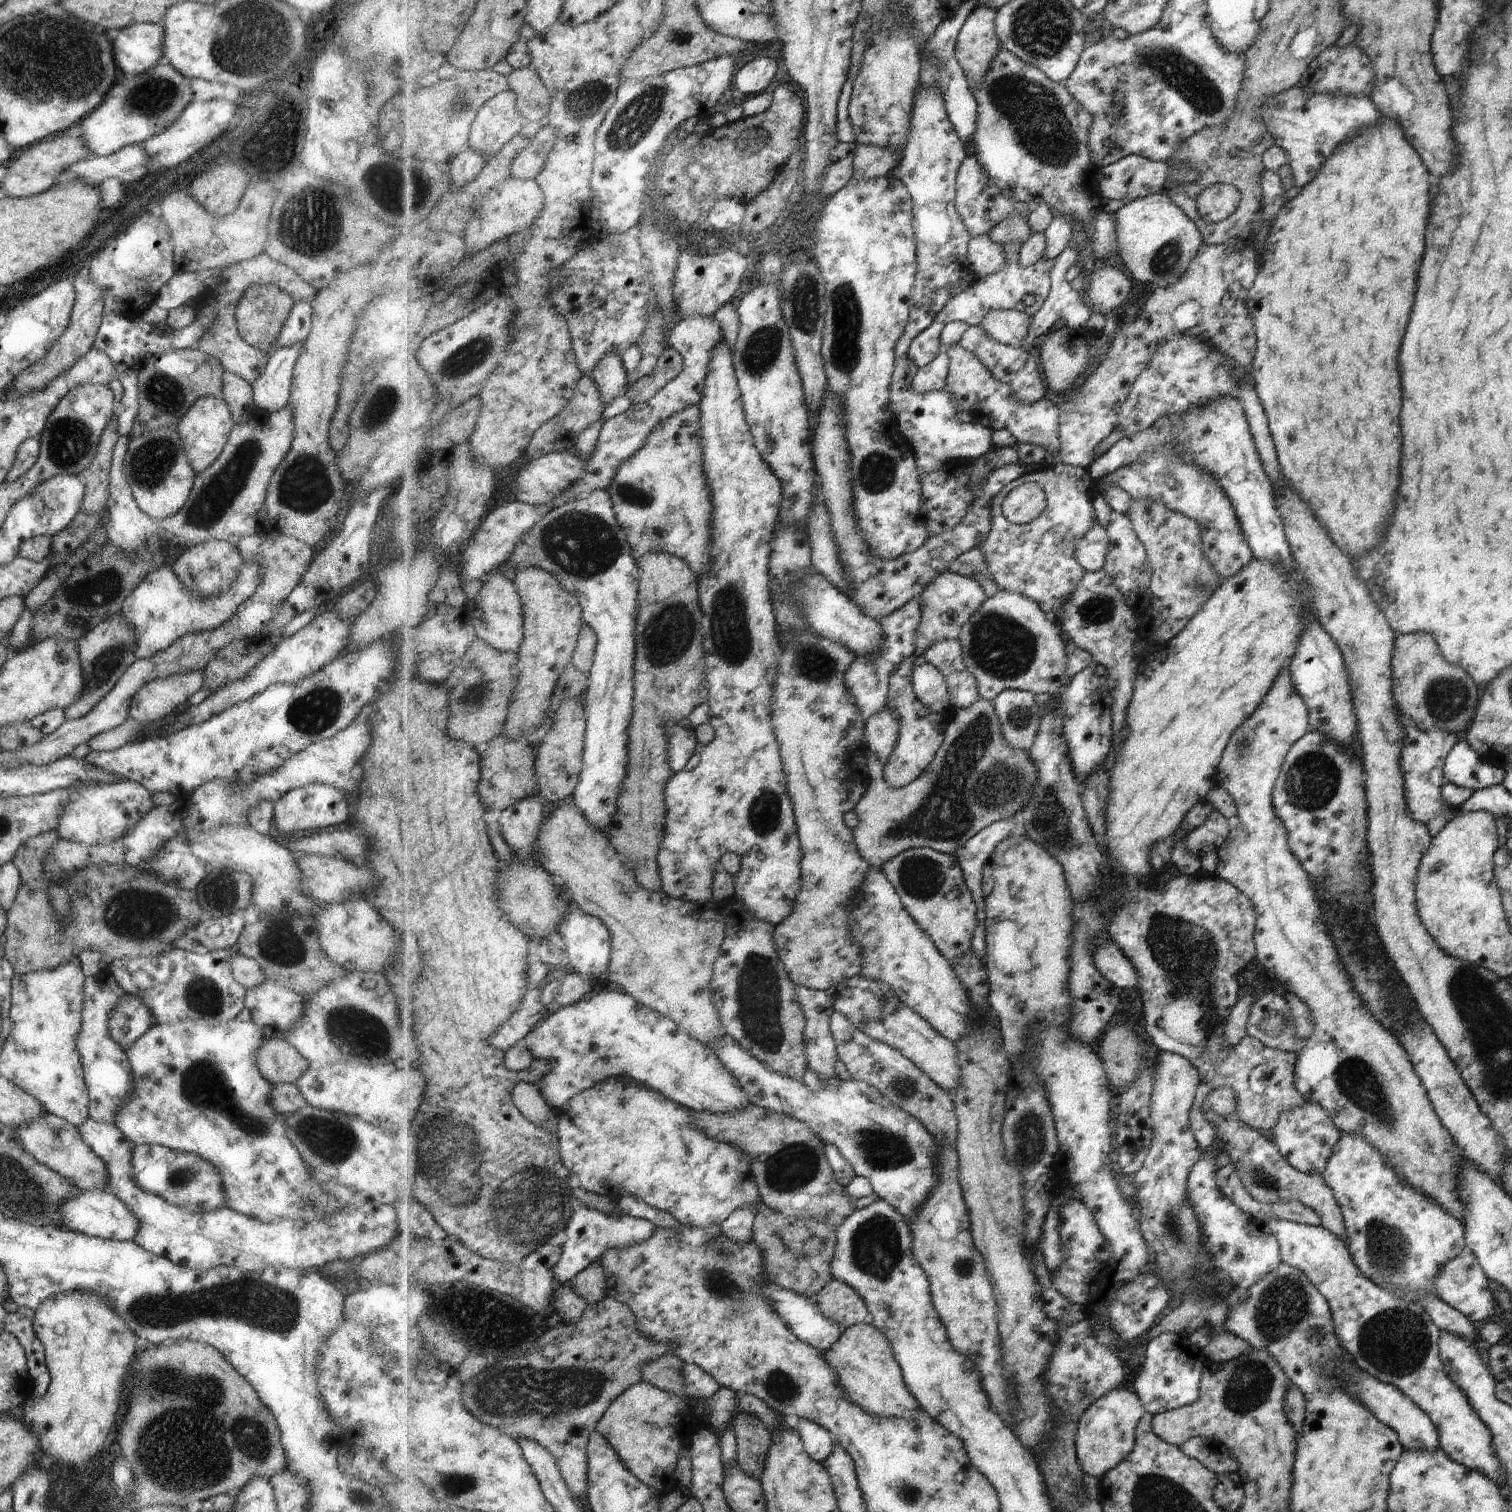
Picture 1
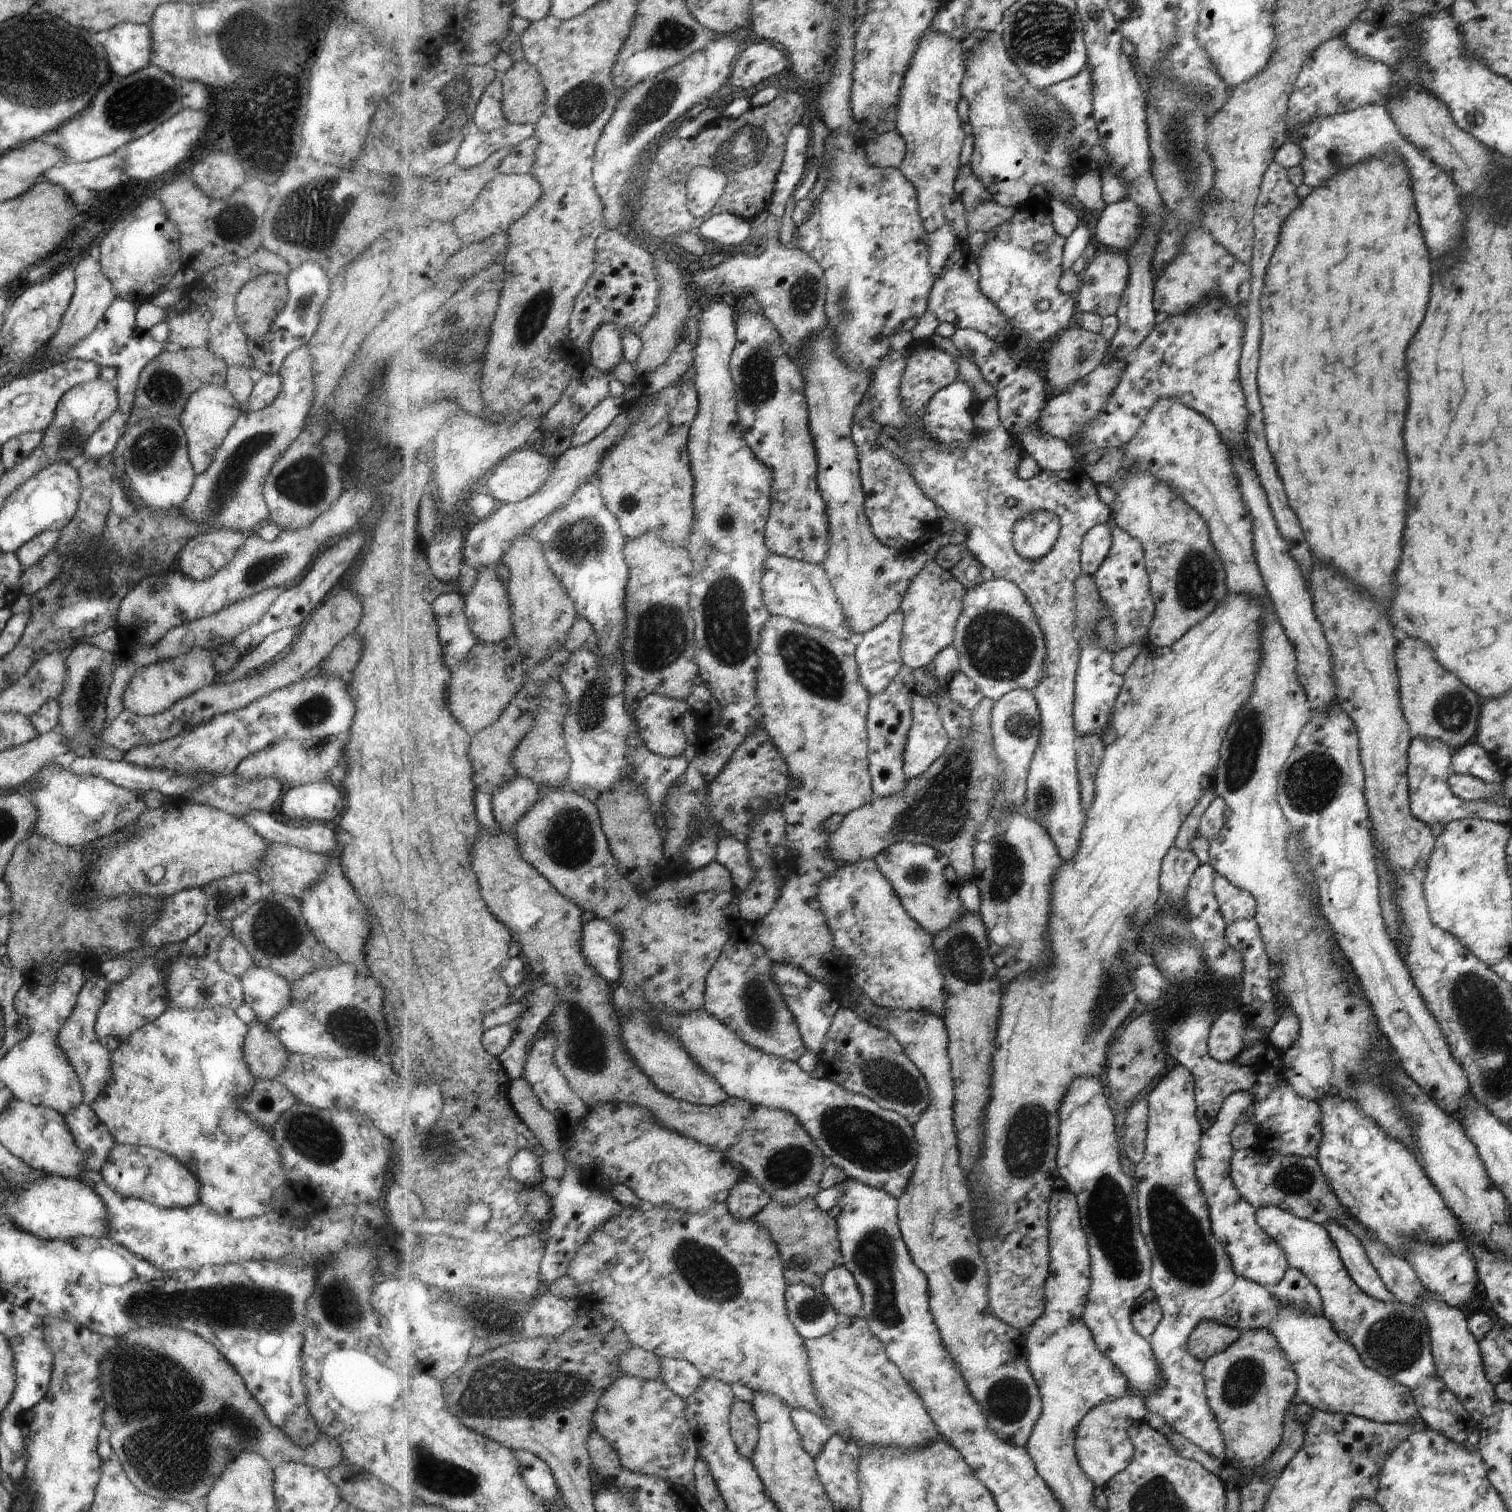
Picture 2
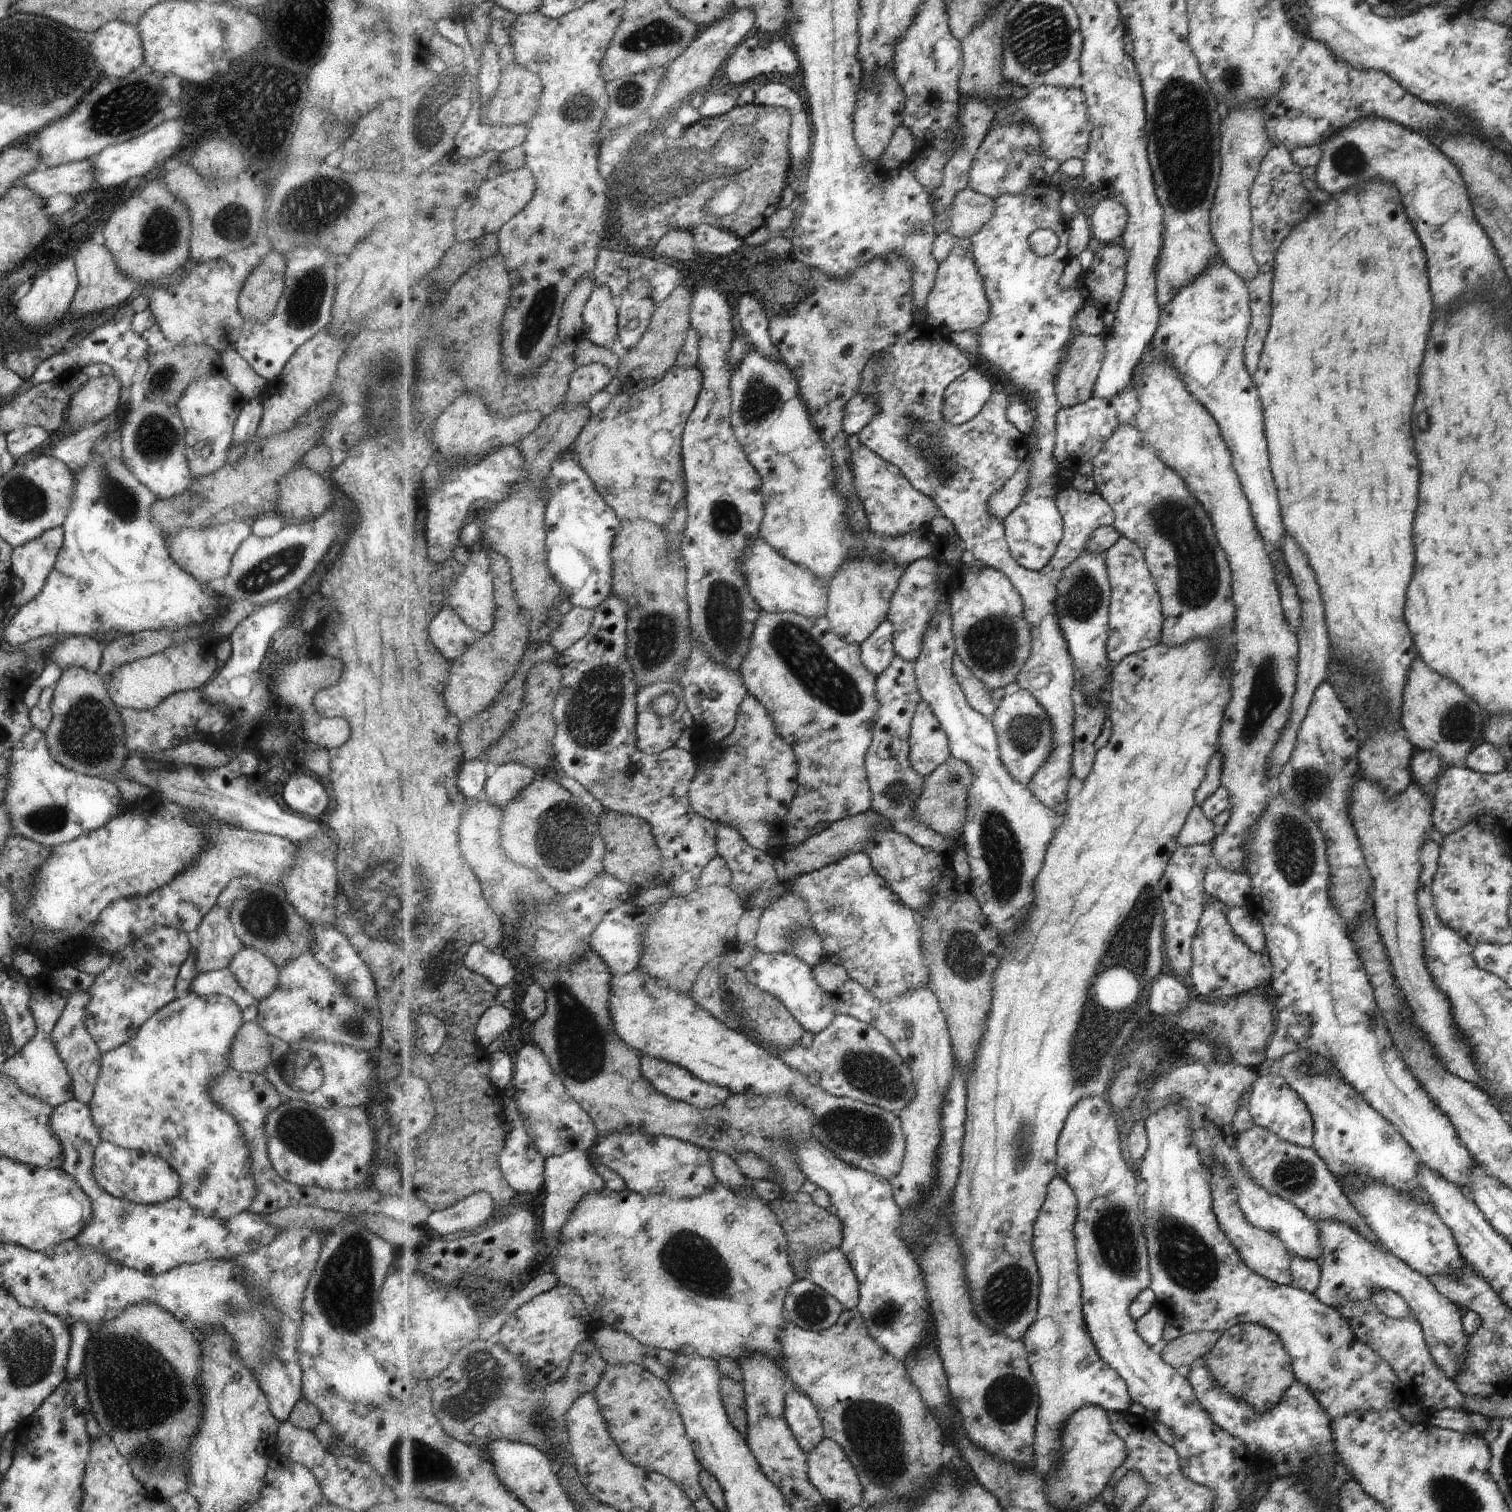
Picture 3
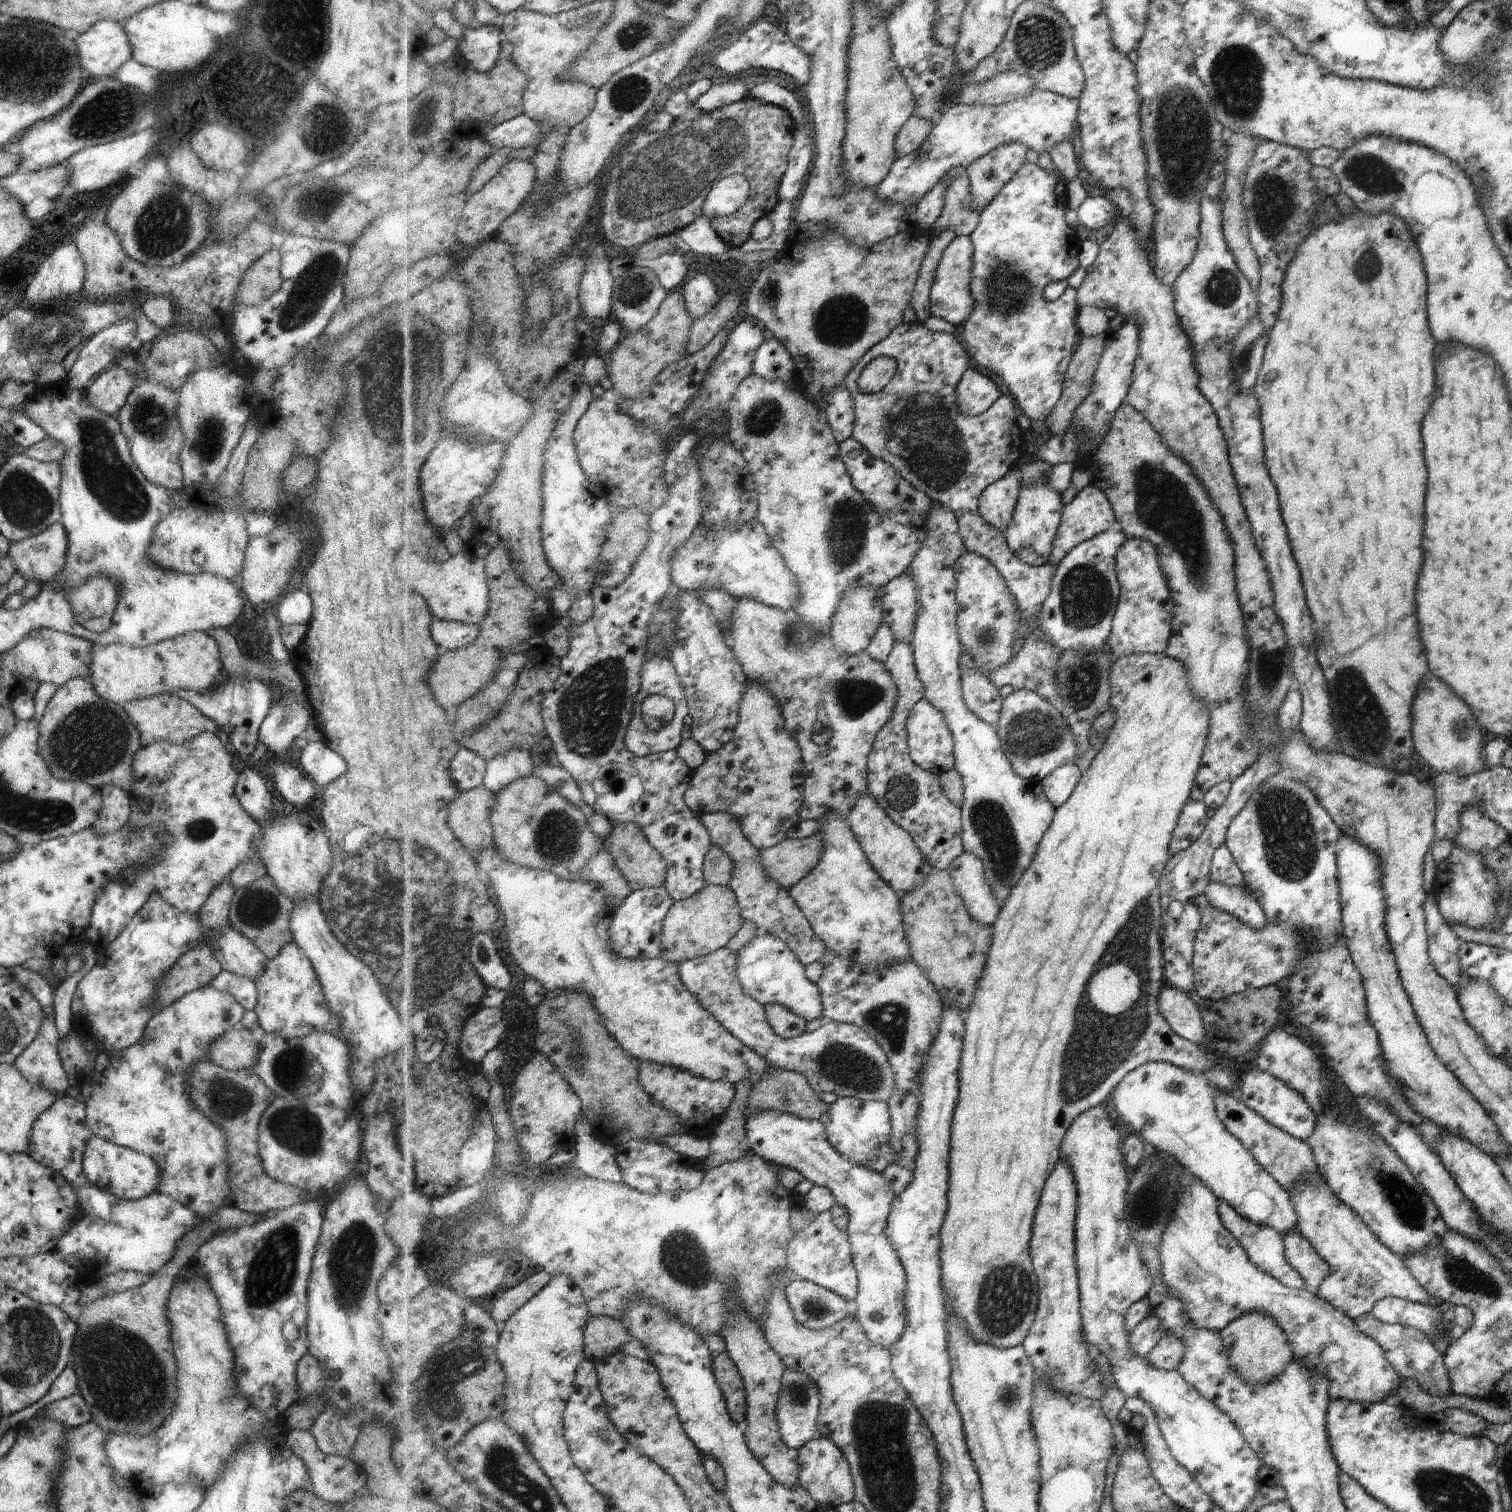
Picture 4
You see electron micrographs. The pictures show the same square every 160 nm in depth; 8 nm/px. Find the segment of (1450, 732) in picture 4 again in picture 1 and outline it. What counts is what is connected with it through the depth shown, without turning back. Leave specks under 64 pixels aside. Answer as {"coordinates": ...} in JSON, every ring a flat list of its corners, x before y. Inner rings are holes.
{"coordinates":[[1429,634,1396,635,1391,649,1392,699,1401,715,1422,731,1430,728,1447,731,1461,736,1472,719,1476,702,1477,687,1469,680,1466,672,1458,666,1445,662],[1393,672,1401,676,1393,680]]}

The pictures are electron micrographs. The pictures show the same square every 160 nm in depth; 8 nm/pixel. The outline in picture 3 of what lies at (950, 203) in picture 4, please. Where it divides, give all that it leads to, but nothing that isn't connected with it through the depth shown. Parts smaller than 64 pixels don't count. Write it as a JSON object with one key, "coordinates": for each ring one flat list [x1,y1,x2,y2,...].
{"coordinates":[[968,185,955,196,950,207,949,234,959,239,973,237,993,219,994,211,996,211,995,199,980,194]]}

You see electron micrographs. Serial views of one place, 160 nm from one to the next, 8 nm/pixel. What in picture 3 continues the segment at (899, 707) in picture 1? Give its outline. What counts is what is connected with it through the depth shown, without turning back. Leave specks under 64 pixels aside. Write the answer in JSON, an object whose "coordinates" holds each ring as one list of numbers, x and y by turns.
{"coordinates":[[924,700,917,706,913,717,910,740,912,766,925,777,953,757,947,733,936,712]]}

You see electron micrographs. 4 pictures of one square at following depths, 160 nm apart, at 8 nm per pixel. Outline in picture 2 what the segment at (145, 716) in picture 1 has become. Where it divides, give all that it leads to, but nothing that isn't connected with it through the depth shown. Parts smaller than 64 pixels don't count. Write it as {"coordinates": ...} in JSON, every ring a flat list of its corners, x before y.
{"coordinates":[[191,649,186,654,175,656,175,658,165,658,152,664,145,664,143,668,133,672,133,676,129,678,121,696,121,706,138,716,158,714,169,708,175,700,180,700,183,696,213,683,215,674,209,650]]}

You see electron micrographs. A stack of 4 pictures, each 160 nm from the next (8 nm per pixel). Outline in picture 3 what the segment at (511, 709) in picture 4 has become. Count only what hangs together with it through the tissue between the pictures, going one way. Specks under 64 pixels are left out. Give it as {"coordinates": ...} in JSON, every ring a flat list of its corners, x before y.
{"coordinates":[[555,661,539,662,527,672,523,712,484,759,491,768,519,762,539,770,553,762,556,756,553,744,556,739,556,721,553,710,557,698,561,695,563,677,564,674]]}

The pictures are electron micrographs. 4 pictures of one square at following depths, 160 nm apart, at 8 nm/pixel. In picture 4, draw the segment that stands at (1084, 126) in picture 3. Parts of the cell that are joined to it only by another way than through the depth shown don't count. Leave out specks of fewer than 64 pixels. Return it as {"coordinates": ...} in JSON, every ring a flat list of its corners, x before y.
{"coordinates":[[1037,90,1033,96,1023,100,1015,100,1009,104,995,107,957,106,950,104,943,111,942,118,936,124,932,135,916,152,905,157,899,157,893,164,888,178,876,188,877,196,881,200,889,200,893,204,915,204,924,199,929,192,953,170,953,168,969,168,977,160,996,151,997,148,1009,144,1025,144,1038,154,1047,154,1063,140,1071,140,1077,126,1080,100,1062,96,1053,91]]}

